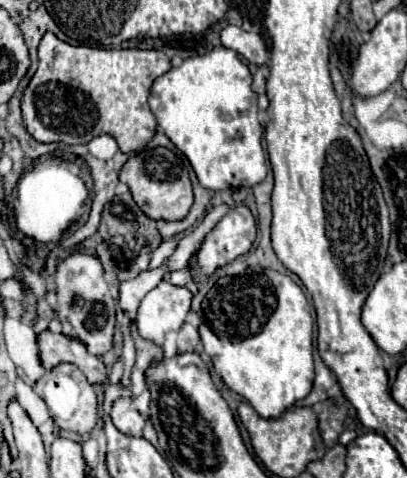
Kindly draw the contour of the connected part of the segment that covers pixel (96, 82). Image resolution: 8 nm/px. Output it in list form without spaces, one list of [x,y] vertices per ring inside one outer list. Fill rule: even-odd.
[[[47,31],[39,43],[39,67],[31,77],[21,97],[21,111],[25,129],[41,143],[89,143],[97,135],[113,135],[123,153],[143,149],[155,135],[157,121],[147,105],[149,87],[157,75],[169,71],[171,61],[160,50],[97,49],[85,45],[69,45]]]

